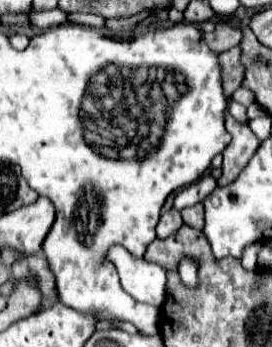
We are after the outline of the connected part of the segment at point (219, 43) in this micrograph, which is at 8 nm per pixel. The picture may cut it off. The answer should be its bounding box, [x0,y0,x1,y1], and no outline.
[204,21,242,53]

